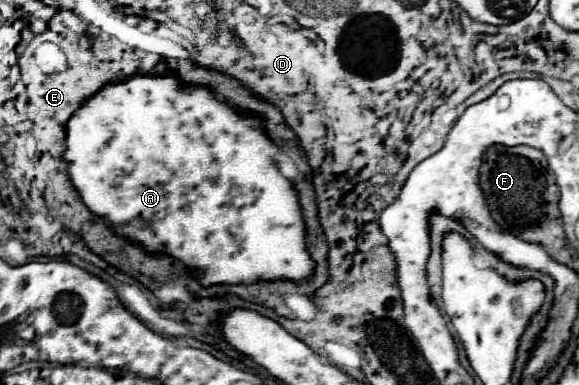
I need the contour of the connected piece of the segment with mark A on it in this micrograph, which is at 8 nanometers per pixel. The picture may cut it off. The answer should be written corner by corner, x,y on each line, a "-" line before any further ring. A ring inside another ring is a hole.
133,75
125,83
107,85
97,95
87,99
67,123
65,159
71,167
71,181
81,193
81,199
89,207
89,211
105,217
117,235
141,243
149,253
169,253
175,259
183,261
187,267
199,269
197,277
205,287
215,283
257,283
279,277
303,281
313,273
313,261
305,249
305,225
297,193
293,189
293,183
279,175
273,161
275,153
277,147
267,139
263,123
255,115
243,115
223,99
215,97
207,87
183,85
173,75

